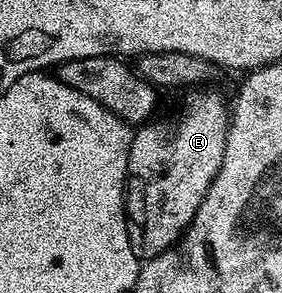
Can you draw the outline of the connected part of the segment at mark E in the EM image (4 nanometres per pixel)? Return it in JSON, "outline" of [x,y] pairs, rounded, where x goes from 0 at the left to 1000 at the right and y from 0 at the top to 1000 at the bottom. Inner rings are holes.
{"outline":[[[748,304],[674,307],[642,365],[642,392],[617,406],[557,399],[472,447],[450,536],[457,590],[443,601],[443,778],[465,809],[465,850],[504,887],[550,881],[652,805],[691,727],[706,727],[706,700],[720,700],[720,672],[734,672],[734,645],[748,645],[748,618],[762,618],[791,563],[819,379],[805,338],[798,352],[777,314],[734,307]]]}

